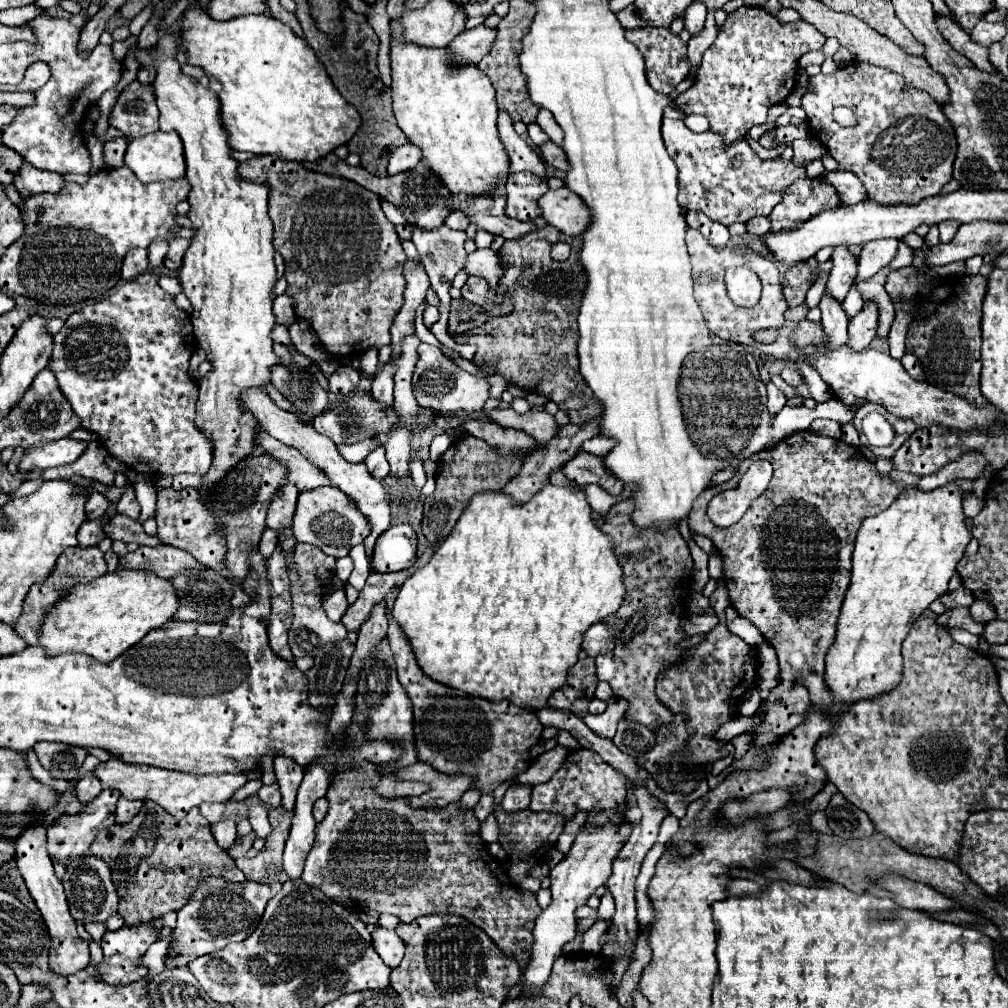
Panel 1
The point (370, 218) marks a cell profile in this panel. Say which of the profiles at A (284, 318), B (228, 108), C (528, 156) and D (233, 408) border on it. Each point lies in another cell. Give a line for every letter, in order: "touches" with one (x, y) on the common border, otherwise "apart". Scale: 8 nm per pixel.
A: touches (292, 303)
B: touches (278, 157)
C: apart
D: touches (267, 201)

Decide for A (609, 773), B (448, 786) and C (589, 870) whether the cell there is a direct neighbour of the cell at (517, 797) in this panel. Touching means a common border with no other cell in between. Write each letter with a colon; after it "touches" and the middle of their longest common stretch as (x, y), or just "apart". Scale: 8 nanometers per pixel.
A: touches (530, 796)
B: apart
C: apart

